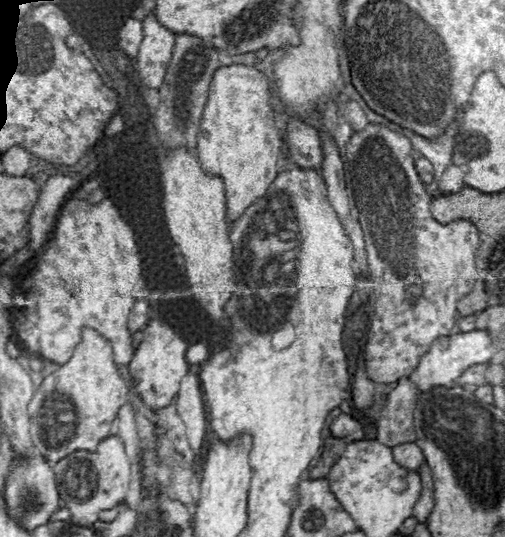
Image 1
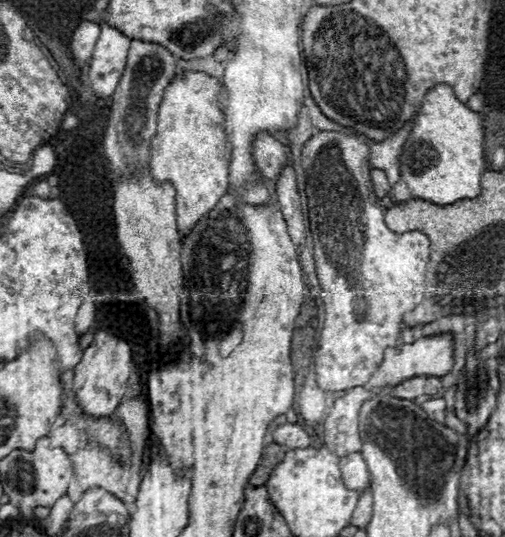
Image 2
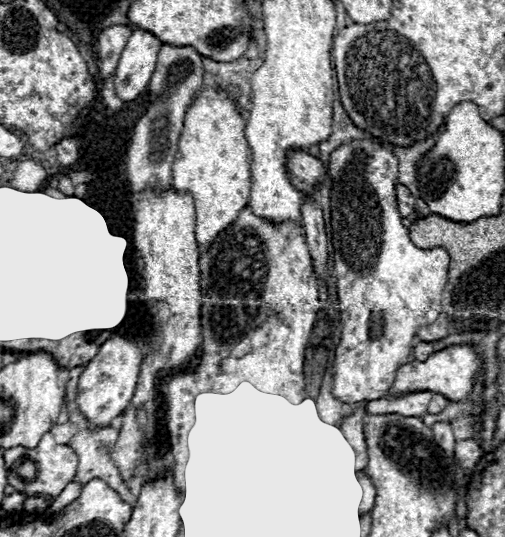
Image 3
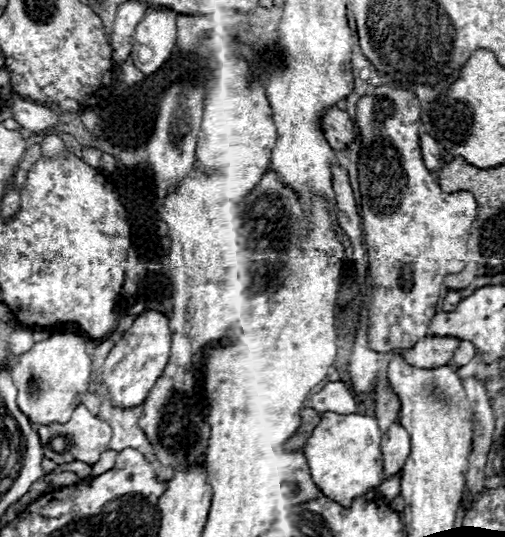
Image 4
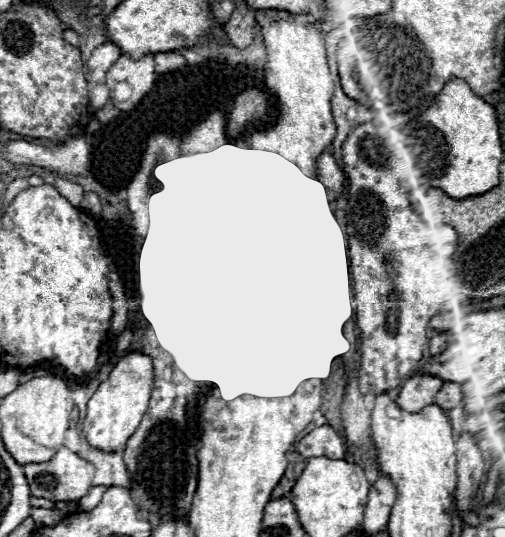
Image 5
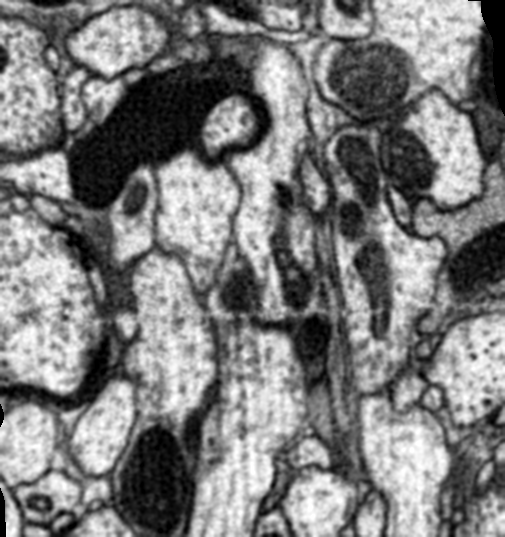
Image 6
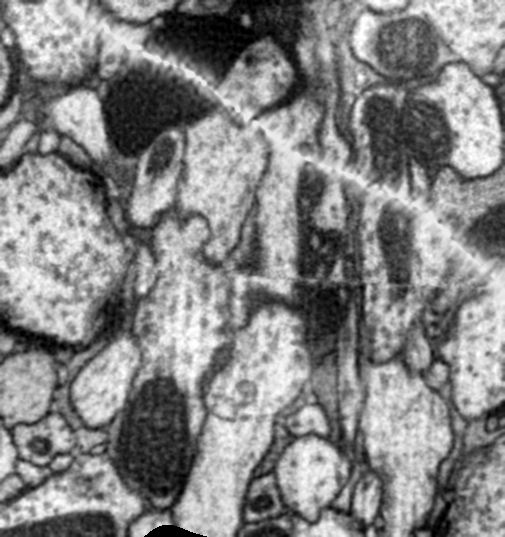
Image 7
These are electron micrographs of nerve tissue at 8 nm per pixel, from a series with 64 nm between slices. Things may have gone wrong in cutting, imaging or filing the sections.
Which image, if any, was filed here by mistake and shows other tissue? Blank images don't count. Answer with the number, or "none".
none

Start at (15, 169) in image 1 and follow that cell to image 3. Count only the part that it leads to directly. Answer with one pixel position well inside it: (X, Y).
(3, 143)

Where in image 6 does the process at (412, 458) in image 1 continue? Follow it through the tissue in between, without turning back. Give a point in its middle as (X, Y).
(370, 523)

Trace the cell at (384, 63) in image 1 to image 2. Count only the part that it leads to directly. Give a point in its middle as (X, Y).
(418, 19)

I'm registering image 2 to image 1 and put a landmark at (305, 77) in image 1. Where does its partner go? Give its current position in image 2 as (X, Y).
(261, 84)

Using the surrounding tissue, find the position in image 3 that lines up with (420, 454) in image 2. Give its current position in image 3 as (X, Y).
(424, 473)

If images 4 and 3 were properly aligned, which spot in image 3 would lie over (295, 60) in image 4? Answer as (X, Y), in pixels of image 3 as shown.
(274, 105)

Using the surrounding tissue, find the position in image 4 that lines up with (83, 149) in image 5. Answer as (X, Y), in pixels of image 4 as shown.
(102, 111)

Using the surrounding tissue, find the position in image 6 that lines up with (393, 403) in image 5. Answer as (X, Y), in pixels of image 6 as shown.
(382, 409)

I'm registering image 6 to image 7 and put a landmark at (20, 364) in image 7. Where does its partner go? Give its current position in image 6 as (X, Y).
(14, 426)

